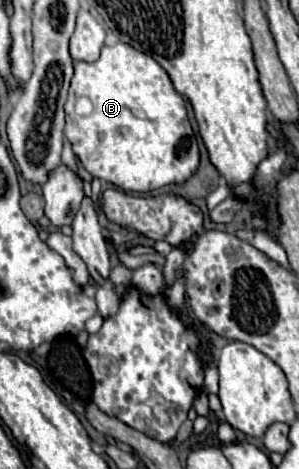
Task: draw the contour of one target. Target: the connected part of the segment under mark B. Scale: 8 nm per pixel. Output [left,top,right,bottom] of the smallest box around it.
[65,43,199,193]

